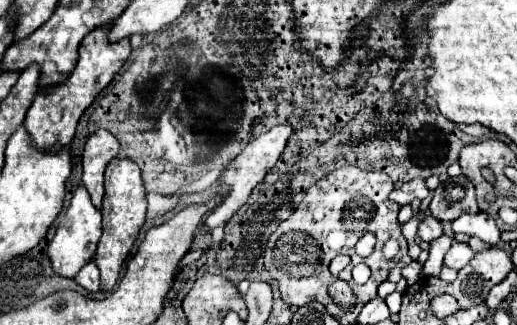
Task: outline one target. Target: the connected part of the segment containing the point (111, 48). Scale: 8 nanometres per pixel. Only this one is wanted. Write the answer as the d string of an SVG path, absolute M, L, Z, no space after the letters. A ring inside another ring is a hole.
M110 25L98 27L92 33L88 33L80 47L80 59L72 75L66 83L60 83L56 87L50 87L48 93L38 93L28 115L24 121L24 127L28 129L28 135L32 137L32 145L42 151L56 151L64 149L72 143L74 131L78 125L78 119L82 113L90 107L90 103L96 99L96 95L114 79L114 75L120 71L124 61L130 55L130 41L122 39L118 43L108 43L108 29Z

